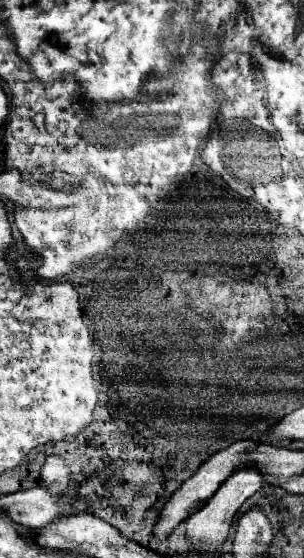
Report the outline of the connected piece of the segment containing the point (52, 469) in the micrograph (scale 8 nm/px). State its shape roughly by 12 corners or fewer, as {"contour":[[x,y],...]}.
{"contour":[[46,456],[40,476],[48,490],[62,494],[70,468],[60,456]]}

